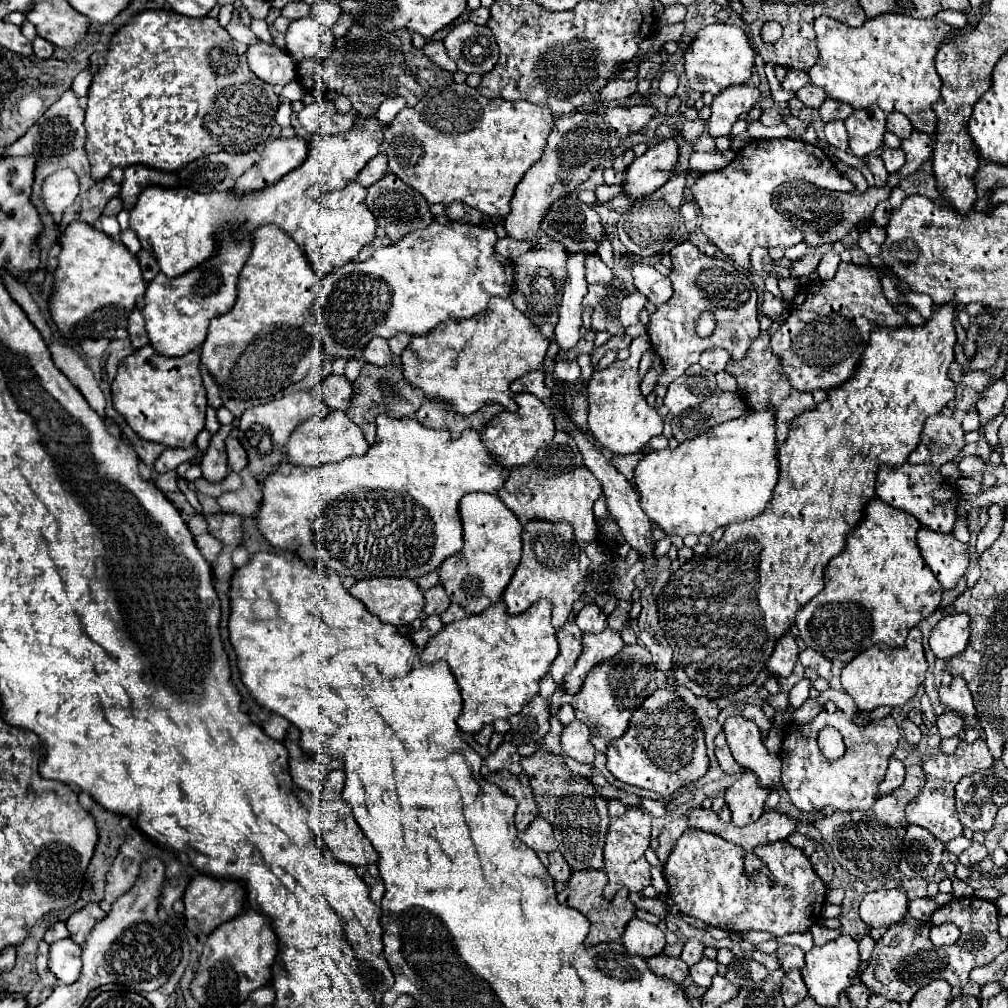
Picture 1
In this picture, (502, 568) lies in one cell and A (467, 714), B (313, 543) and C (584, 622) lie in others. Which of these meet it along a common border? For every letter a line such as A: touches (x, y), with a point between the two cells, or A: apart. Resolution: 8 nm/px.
A: touches (484, 608)
B: touches (461, 522)
C: apart

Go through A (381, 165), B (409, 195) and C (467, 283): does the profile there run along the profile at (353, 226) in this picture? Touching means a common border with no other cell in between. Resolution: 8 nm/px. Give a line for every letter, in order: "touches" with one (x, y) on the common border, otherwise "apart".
A: touches (360, 184)
B: touches (369, 209)
C: touches (339, 266)

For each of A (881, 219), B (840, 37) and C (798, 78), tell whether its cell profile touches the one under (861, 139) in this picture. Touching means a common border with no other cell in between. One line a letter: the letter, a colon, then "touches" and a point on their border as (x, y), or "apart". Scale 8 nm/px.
A: apart
B: touches (872, 104)
C: apart

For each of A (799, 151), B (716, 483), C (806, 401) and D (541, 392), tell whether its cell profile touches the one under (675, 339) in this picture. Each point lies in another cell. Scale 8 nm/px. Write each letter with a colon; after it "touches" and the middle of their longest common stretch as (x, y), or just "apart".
A: touches (736, 265)
B: apart
C: touches (748, 348)
D: apart

